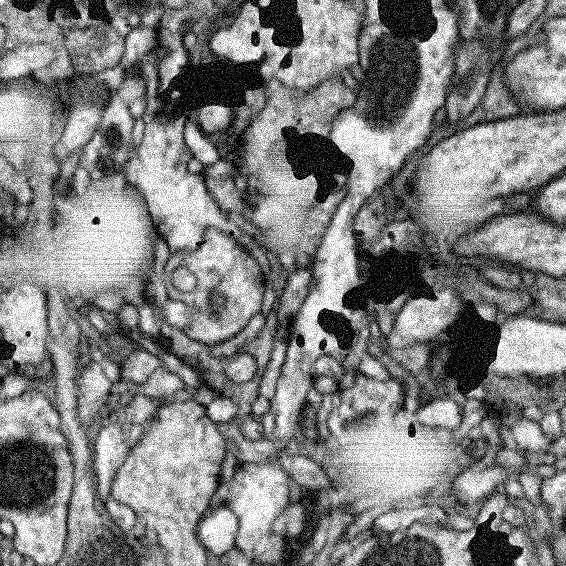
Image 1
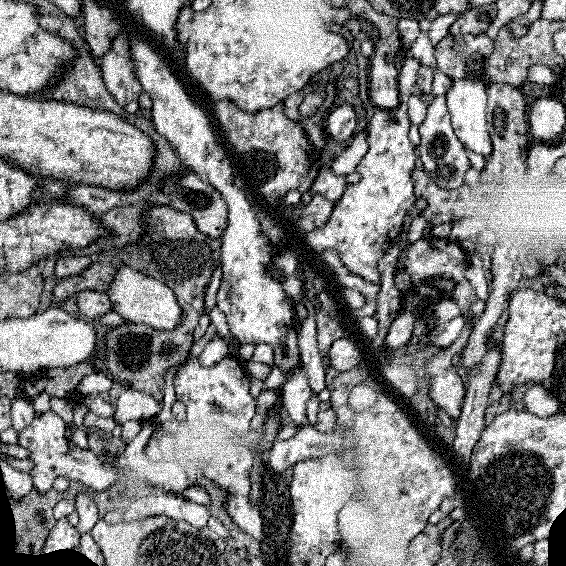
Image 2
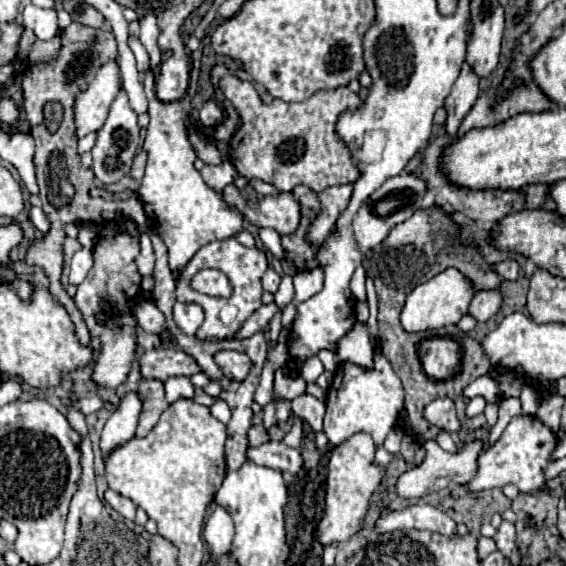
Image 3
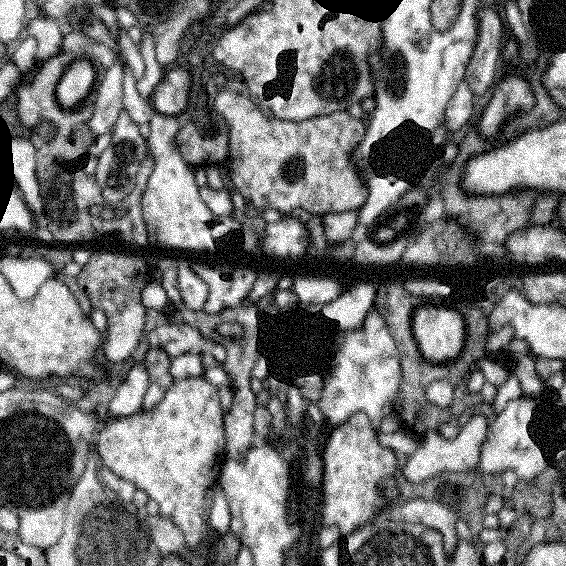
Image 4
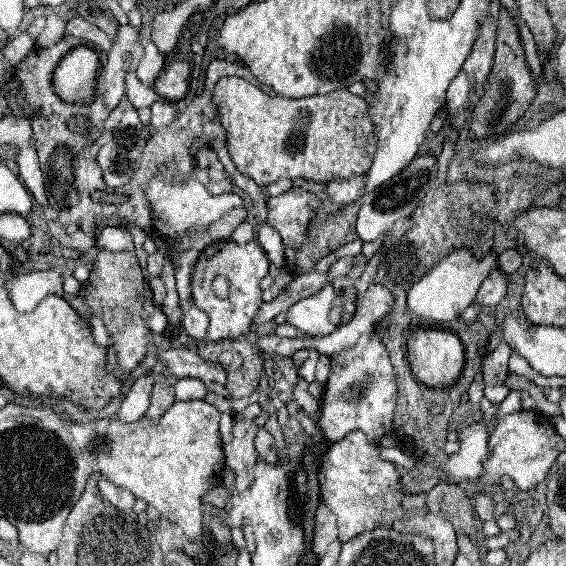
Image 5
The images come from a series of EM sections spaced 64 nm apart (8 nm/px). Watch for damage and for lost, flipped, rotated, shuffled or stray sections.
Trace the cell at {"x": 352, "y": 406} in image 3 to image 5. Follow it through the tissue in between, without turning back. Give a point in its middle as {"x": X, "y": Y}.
{"x": 367, "y": 364}

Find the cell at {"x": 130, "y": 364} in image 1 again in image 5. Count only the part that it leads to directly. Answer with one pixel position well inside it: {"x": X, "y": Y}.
{"x": 186, "y": 363}

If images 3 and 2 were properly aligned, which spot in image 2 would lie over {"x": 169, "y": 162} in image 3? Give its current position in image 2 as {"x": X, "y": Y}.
{"x": 381, "y": 173}

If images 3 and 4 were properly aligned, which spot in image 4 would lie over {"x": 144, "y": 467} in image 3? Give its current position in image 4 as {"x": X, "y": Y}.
{"x": 144, "y": 452}

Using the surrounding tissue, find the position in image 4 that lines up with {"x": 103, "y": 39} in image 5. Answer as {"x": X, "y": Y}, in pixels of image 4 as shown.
{"x": 103, "y": 52}

